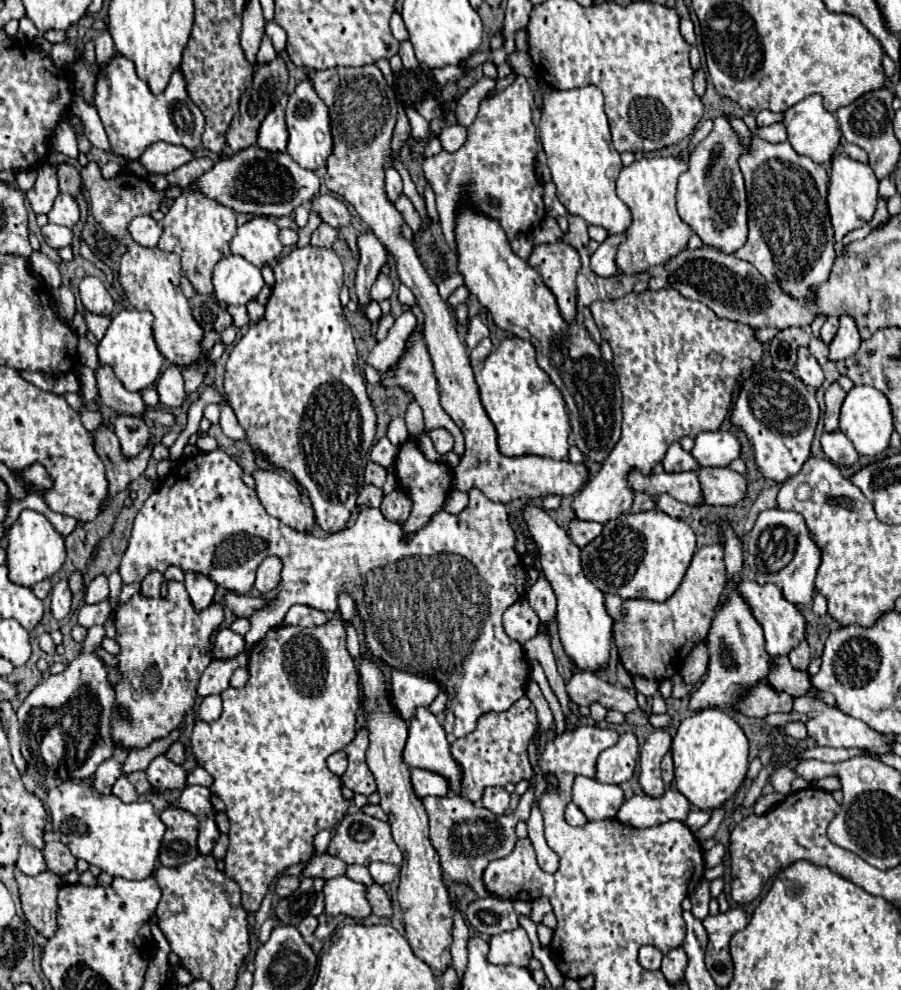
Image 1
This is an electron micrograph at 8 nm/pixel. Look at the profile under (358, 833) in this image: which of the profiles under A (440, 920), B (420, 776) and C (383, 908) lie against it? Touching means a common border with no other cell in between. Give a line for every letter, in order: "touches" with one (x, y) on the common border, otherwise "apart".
A: touches (395, 843)
B: apart
C: apart

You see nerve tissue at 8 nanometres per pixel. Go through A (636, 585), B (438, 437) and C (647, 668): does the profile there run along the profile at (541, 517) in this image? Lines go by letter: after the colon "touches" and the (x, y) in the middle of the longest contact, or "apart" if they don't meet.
A: touches (586, 576)
B: apart
C: touches (612, 629)

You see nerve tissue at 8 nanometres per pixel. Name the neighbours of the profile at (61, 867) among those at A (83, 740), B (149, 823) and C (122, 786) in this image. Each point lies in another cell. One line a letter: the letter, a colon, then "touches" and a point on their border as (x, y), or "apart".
A: apart
B: touches (68, 848)
C: apart

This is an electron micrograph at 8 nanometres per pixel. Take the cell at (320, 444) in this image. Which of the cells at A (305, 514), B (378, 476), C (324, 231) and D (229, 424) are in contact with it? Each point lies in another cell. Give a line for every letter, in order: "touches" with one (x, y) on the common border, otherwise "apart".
A: touches (298, 485)
B: touches (364, 471)
C: touches (320, 246)
D: touches (237, 420)

